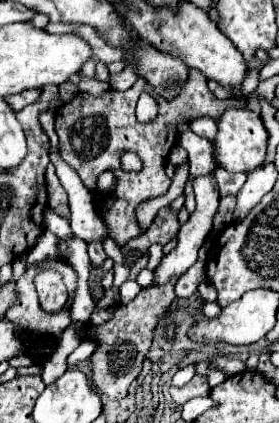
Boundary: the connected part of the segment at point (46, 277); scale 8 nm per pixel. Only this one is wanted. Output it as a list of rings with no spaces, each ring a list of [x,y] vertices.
[[[43,269],[35,275],[35,289],[39,295],[41,309],[47,313],[59,313],[69,301],[69,291],[63,277],[55,269]]]

